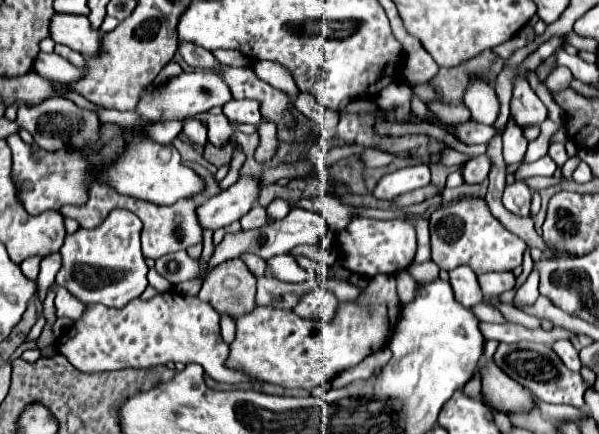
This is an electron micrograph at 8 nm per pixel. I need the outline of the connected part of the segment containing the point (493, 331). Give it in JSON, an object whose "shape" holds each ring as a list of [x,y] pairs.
{"shape":[[[480,321],[480,331],[486,339],[494,339],[494,341],[504,341],[504,343],[542,343],[542,345],[552,346],[554,341],[568,339],[570,340],[574,333],[562,329],[562,327],[554,327],[552,331],[544,331],[544,329],[536,329],[530,331],[518,323],[504,323],[504,325],[492,325],[492,323],[482,323]]]}

